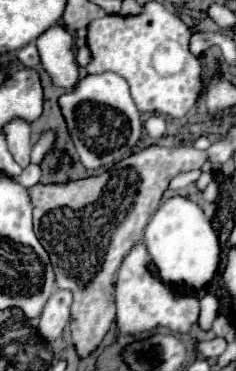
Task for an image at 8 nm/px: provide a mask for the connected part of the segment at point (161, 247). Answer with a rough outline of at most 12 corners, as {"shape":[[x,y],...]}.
{"shape":[[166,200],[146,248],[160,278],[204,288],[220,244],[198,204]]}

